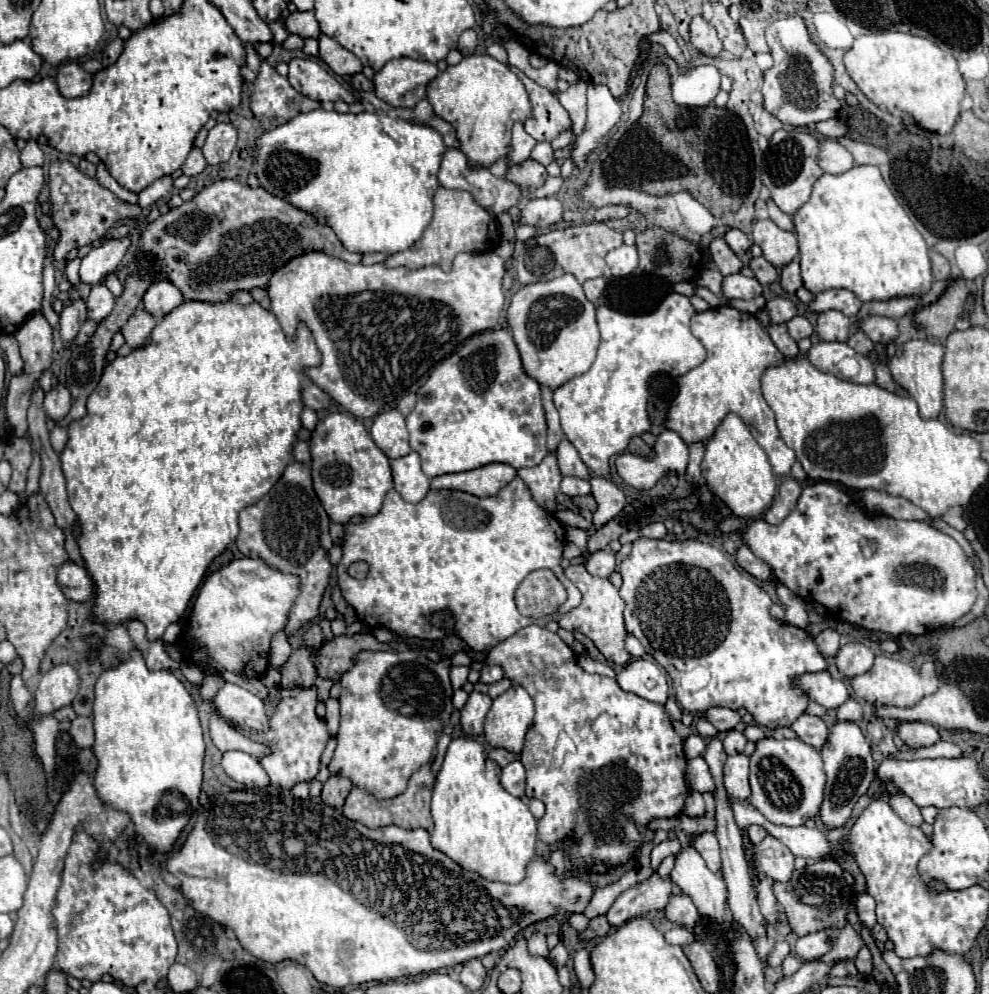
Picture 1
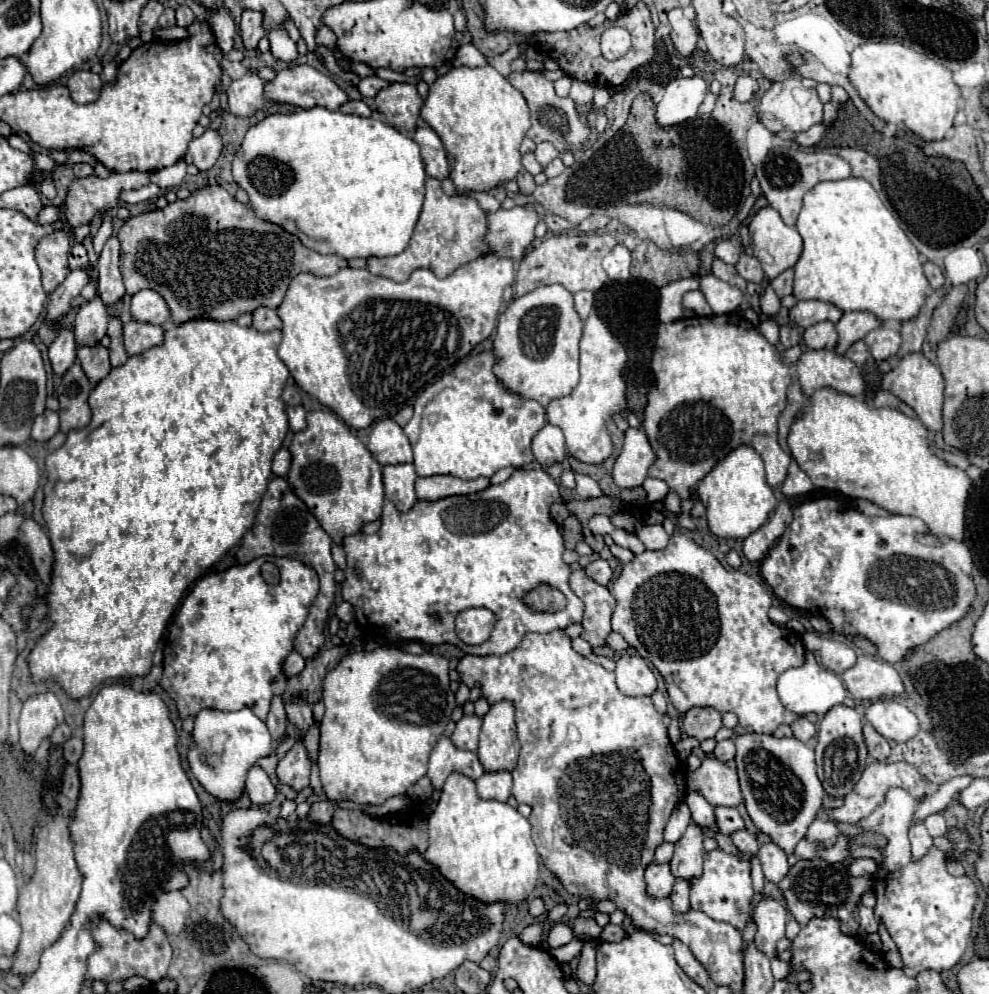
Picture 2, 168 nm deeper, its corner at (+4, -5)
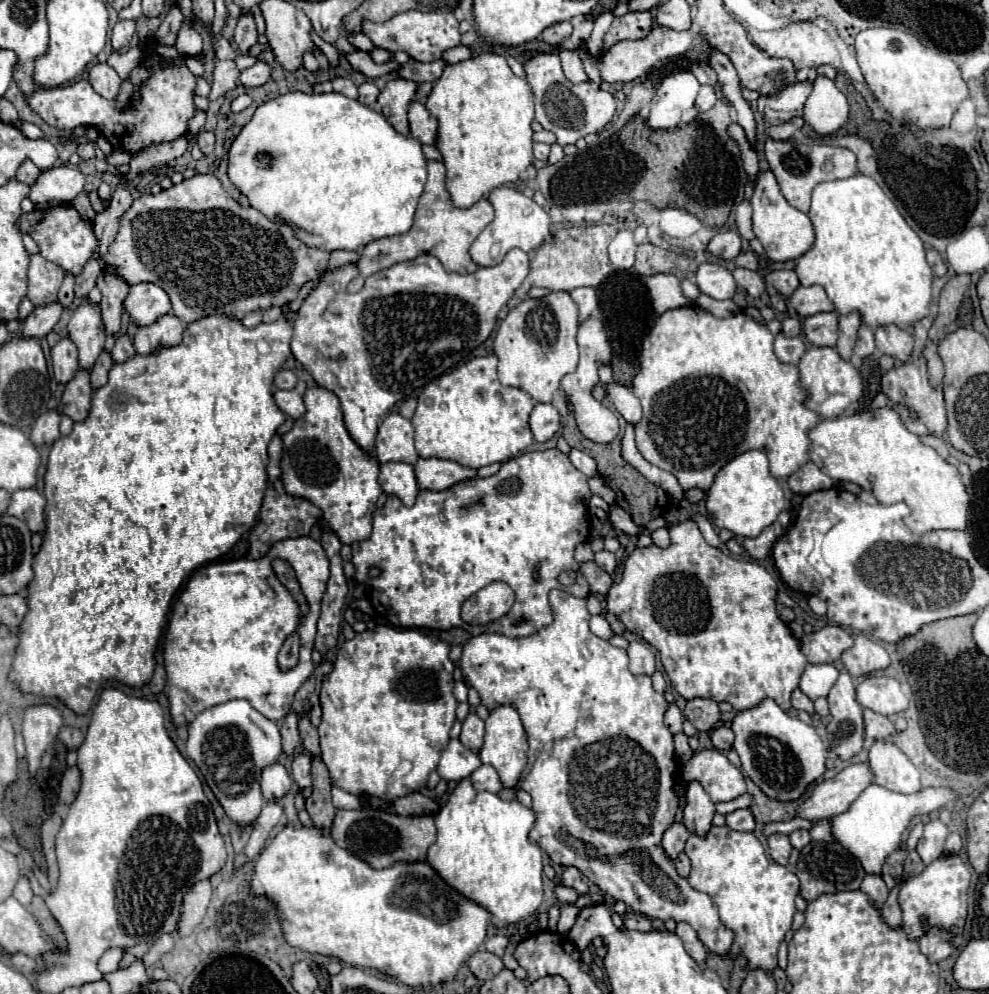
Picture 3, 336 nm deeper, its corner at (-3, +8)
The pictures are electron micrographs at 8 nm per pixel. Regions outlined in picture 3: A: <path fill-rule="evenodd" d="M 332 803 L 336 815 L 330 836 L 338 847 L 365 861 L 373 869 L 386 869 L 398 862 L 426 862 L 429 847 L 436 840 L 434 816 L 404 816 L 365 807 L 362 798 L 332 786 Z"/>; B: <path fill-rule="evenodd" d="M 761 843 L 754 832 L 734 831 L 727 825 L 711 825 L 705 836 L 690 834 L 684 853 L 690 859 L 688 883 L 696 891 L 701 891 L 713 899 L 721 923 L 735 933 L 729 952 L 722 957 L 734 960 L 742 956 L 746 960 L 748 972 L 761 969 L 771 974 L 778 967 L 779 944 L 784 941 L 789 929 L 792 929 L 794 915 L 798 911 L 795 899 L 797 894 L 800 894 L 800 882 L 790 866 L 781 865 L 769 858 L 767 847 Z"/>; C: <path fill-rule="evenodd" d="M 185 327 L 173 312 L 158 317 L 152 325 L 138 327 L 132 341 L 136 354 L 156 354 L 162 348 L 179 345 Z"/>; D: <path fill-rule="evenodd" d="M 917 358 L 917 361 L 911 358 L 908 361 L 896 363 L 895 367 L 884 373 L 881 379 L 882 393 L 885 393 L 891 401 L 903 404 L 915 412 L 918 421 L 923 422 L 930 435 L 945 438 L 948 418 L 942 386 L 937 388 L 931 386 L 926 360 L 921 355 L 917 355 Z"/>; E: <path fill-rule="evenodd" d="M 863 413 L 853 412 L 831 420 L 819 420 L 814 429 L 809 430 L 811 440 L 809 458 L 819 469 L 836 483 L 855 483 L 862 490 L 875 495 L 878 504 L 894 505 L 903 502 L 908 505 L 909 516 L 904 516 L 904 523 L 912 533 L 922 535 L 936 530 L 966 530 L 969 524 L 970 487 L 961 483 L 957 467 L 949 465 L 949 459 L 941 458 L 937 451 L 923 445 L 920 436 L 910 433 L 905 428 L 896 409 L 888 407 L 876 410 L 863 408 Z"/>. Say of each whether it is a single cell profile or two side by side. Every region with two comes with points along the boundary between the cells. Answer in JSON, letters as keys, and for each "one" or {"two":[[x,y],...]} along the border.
{"A":{"two":[[364,806],[355,809],[336,810]]},"B":"one","C":"one","D":"one","E":"one"}

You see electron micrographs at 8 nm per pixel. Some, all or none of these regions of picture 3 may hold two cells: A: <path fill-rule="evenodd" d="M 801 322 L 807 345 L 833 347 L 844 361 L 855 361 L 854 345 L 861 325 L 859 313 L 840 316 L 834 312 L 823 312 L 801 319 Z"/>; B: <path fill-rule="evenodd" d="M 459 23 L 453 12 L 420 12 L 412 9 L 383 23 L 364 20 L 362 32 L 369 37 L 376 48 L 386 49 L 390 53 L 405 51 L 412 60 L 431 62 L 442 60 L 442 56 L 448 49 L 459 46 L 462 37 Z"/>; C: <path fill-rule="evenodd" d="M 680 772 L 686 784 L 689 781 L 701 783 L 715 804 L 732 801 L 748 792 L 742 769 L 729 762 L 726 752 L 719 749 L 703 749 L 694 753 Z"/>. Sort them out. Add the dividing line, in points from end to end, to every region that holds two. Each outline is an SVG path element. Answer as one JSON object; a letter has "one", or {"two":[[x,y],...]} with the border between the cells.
{"A":{"two":[[839,315],[837,331],[836,347]]},"B":"one","C":"one"}

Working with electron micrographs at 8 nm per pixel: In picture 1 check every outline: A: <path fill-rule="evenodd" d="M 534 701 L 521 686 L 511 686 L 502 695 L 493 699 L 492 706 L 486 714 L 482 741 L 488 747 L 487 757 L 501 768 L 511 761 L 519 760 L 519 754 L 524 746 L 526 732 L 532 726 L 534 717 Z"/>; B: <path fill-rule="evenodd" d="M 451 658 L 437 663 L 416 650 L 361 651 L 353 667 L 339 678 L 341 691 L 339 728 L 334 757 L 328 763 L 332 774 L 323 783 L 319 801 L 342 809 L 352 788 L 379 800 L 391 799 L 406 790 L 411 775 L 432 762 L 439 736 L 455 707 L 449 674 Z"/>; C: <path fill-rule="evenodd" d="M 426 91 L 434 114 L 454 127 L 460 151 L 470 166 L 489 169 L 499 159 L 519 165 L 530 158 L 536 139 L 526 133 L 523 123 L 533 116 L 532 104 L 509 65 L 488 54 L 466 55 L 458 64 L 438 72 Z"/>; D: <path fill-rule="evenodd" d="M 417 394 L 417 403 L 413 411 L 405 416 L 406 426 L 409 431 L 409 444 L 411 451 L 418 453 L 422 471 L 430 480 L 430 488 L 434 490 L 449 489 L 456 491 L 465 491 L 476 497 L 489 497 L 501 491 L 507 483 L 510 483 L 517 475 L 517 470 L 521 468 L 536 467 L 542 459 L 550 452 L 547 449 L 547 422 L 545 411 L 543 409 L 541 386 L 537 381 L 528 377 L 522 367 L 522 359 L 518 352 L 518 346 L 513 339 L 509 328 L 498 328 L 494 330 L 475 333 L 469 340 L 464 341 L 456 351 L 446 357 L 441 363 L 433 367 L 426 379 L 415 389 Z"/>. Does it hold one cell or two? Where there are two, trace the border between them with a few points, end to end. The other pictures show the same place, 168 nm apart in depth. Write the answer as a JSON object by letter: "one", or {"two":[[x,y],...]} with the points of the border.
{"A":{"two":[[488,748],[501,747],[518,754]]},"B":{"two":[[332,775],[344,776],[351,782],[352,787]]},"C":{"two":[[522,123],[517,121],[510,129],[510,149],[506,158]]},"D":{"two":[[516,470],[506,463],[490,462],[469,470],[438,474],[431,479]]}}

